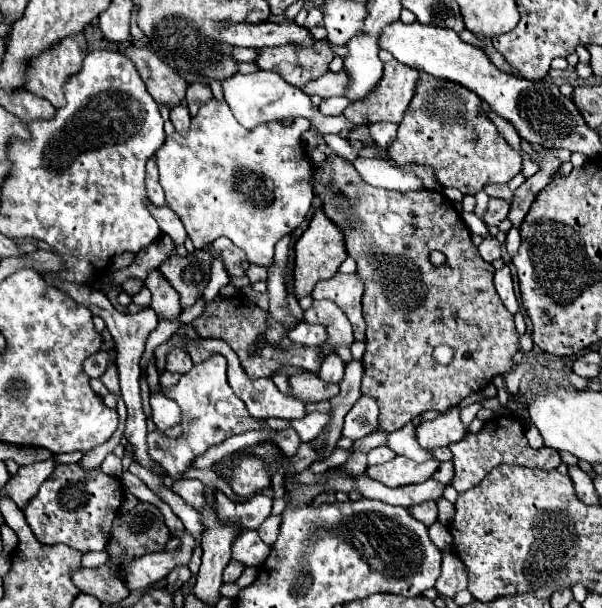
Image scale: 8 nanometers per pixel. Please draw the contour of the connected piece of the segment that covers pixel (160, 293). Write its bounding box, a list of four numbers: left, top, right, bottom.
[145,270,181,320]

